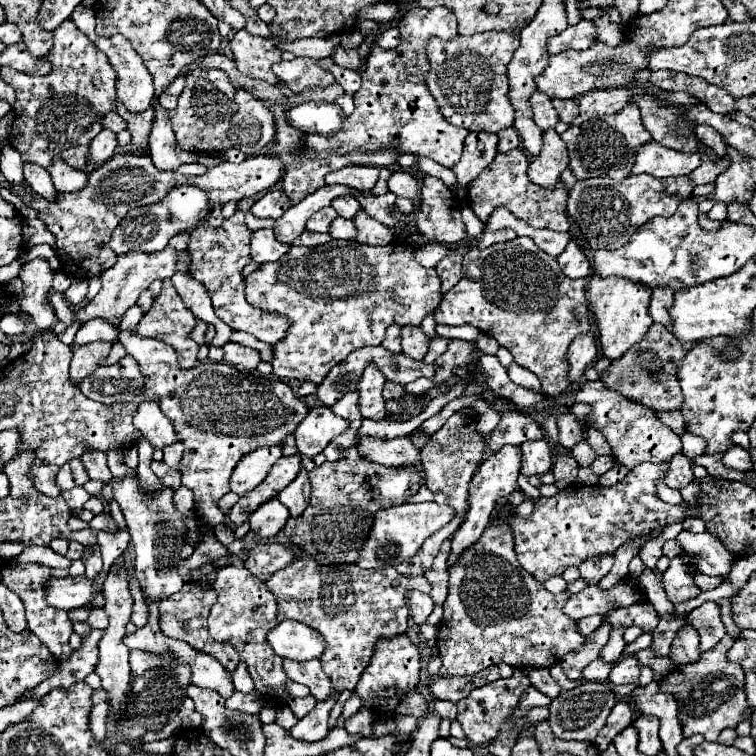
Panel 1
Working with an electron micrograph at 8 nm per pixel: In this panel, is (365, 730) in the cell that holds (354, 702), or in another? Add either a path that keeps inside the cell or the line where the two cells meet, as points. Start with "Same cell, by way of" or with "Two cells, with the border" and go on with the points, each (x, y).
Two cells, with the border (343, 724), (345, 724), (345, 722), (348, 719), (350, 719), (350, 717), (353, 717), (361, 709), (362, 706)

